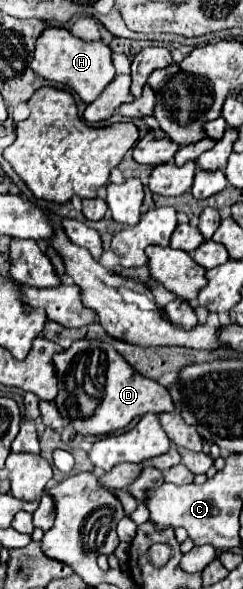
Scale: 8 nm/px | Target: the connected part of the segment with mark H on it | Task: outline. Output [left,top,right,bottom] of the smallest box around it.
[30,28,116,104]

